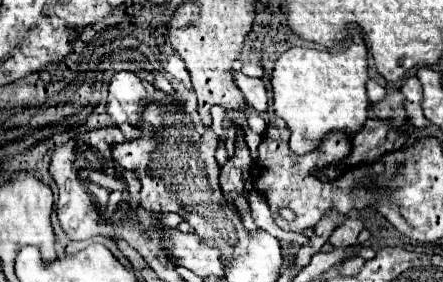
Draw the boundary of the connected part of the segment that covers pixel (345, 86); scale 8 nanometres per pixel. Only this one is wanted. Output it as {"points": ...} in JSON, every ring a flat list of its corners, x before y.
{"points":[[349,28,349,40,341,50,293,48,283,52,275,60,271,86,273,108,291,130,291,150,307,154,333,130,355,134,367,120,367,78,367,50,359,28]]}

